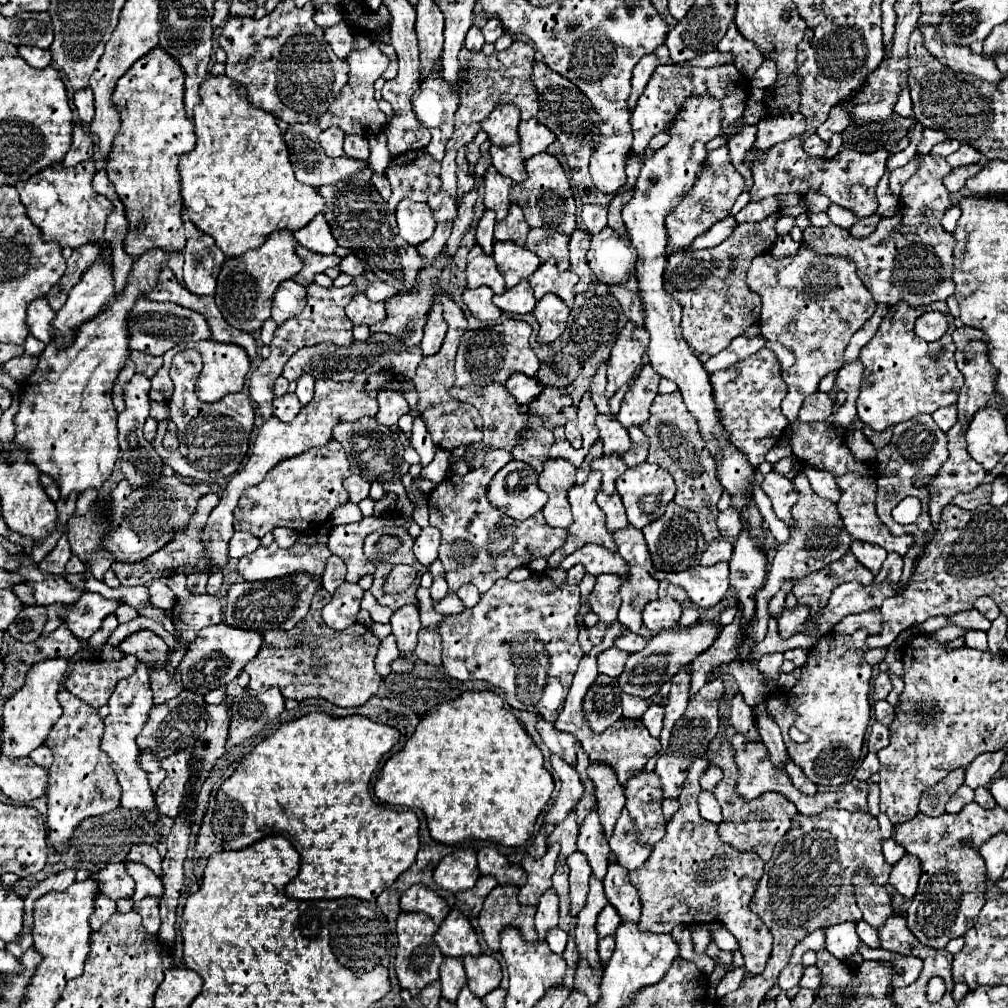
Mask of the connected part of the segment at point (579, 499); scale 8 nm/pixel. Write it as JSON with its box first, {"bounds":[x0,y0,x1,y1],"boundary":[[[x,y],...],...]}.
{"bounds":[548,472,616,566],"boundary":[[[590,472],[584,484],[570,488],[568,500],[572,504],[574,522],[568,528],[568,538],[566,538],[564,546],[548,558],[550,566],[556,566],[558,556],[568,556],[570,552],[580,550],[582,546],[586,546],[590,542],[600,544],[608,550],[616,550],[616,542],[614,542],[612,534],[606,530],[604,512],[596,504],[596,494],[600,490],[600,480],[602,480],[600,472]]]}

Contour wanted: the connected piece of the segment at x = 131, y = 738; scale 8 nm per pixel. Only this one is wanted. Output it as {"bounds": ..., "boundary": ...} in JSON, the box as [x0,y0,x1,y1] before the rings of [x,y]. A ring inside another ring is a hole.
{"bounds":[100,664,160,824],"boundary":[[[138,664],[132,676],[128,676],[128,678],[118,682],[114,694],[108,700],[108,706],[110,706],[110,714],[104,720],[106,722],[106,730],[102,734],[100,746],[108,754],[108,758],[112,762],[112,770],[118,776],[118,784],[122,786],[120,806],[128,808],[128,810],[138,810],[140,814],[146,816],[146,820],[150,824],[154,824],[160,818],[160,814],[158,814],[158,808],[156,808],[150,784],[148,784],[148,772],[138,766],[140,750],[136,746],[136,736],[140,734],[140,730],[142,730],[142,726],[144,726],[146,718],[148,718],[148,712],[152,708],[150,674],[148,674],[146,664]]]}

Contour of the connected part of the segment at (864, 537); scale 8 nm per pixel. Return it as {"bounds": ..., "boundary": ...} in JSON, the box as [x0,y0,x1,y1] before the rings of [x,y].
{"bounds":[836,472,912,556],"boundary":[[[850,472],[850,474],[844,474],[840,478],[836,478],[840,490],[842,490],[842,498],[838,502],[838,510],[842,514],[842,520],[844,520],[844,526],[846,530],[852,534],[854,540],[862,540],[862,542],[868,542],[877,544],[886,548],[888,552],[898,552],[900,556],[906,554],[906,550],[912,546],[912,536],[904,534],[900,538],[892,536],[888,532],[888,528],[884,524],[880,524],[878,516],[876,516],[876,510],[874,510],[874,496],[876,496],[876,480],[874,478],[862,478],[860,474],[856,472]]]}

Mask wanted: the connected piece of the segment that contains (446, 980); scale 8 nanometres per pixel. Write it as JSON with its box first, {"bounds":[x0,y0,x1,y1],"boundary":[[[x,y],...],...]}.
{"bounds":[440,958,466,1002],"boundary":[[[444,958],[440,966],[440,984],[442,984],[442,996],[450,1002],[456,1002],[460,988],[466,984],[466,972],[462,958]]]}

